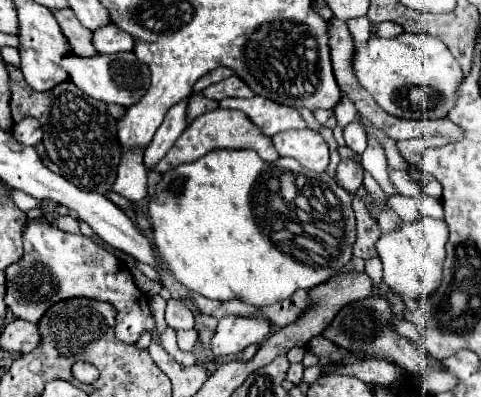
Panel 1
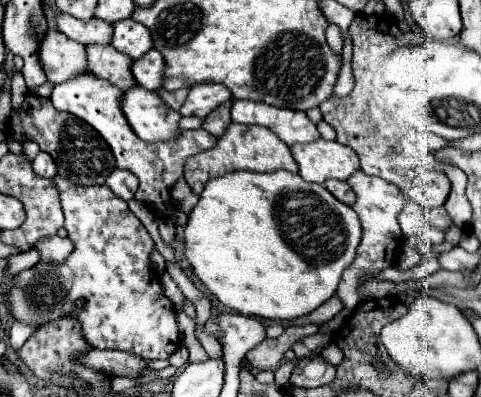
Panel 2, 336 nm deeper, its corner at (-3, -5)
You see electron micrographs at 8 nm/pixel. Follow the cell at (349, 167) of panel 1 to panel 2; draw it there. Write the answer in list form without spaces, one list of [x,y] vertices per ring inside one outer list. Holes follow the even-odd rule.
[[[327,180],[325,186],[327,186],[327,190],[329,190],[339,202],[343,202],[343,204],[347,204],[347,206],[351,206],[351,204],[355,202],[355,192],[351,192],[351,188],[349,188],[347,182]]]

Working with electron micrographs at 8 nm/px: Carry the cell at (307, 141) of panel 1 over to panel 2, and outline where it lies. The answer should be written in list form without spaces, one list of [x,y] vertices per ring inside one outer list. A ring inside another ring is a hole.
[[[319,138],[309,144],[295,144],[291,146],[291,152],[299,164],[301,178],[307,182],[323,184],[329,178],[347,180],[359,170],[357,154],[339,142]]]

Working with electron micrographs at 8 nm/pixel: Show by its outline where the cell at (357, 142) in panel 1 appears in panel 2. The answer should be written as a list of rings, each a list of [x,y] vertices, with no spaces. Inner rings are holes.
[[[361,170],[355,172],[347,184],[353,188],[353,192],[357,194],[357,200],[355,204],[351,206],[359,218],[361,218],[361,224],[363,224],[363,238],[361,238],[361,244],[357,248],[357,256],[355,260],[351,262],[351,266],[343,272],[343,278],[341,278],[341,284],[339,284],[339,290],[337,290],[337,296],[341,298],[343,306],[349,308],[349,310],[355,310],[359,306],[359,286],[371,278],[371,276],[377,276],[379,272],[383,272],[385,268],[393,266],[397,262],[397,256],[401,252],[401,228],[399,228],[399,222],[397,222],[397,216],[407,200],[407,196],[391,182],[387,180],[381,180],[381,178],[375,178],[375,176],[367,176],[363,174]]]

